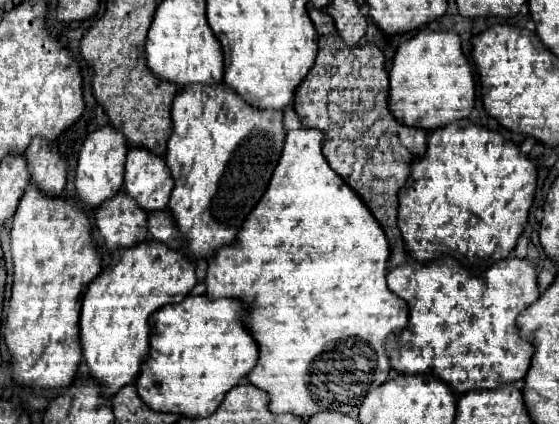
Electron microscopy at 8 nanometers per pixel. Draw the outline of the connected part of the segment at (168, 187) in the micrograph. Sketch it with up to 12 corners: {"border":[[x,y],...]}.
{"border":[[130,148],[124,190],[144,210],[164,210],[174,178],[164,158]]}

